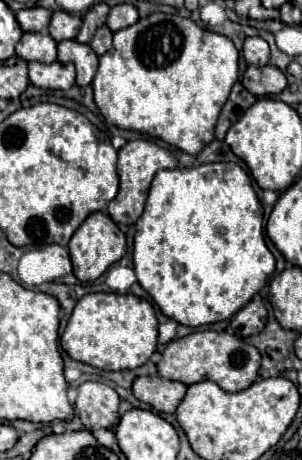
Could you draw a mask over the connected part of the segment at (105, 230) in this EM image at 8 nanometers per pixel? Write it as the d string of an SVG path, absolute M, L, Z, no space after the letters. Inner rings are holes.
M95 212L87 216L87 220L77 228L73 238L69 240L69 252L73 260L73 274L79 280L97 280L111 264L119 262L125 254L125 234L117 228L117 224L103 212Z

